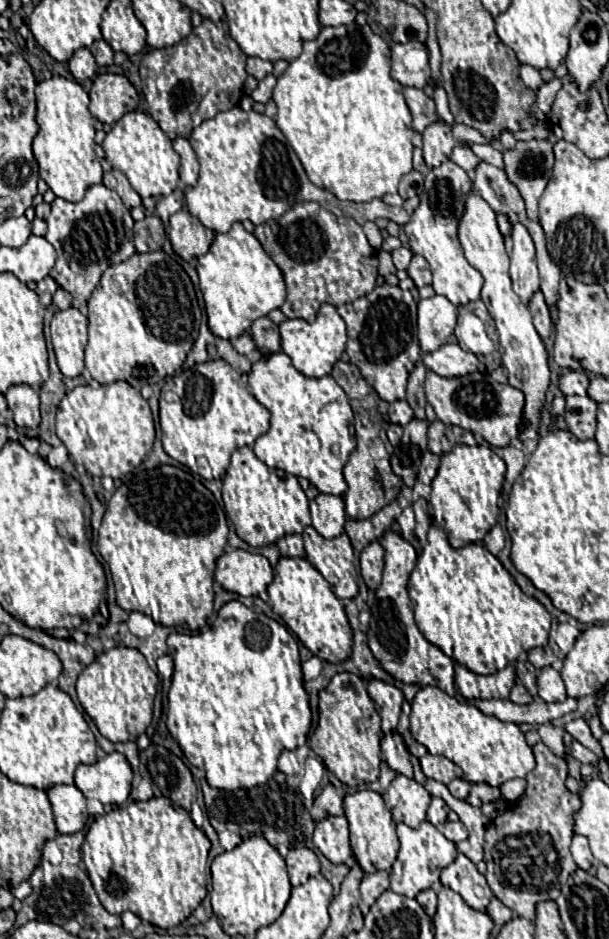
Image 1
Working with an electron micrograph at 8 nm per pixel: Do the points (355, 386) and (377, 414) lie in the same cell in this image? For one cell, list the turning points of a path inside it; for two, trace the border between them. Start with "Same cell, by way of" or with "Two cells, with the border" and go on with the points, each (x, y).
Same cell, by way of (362, 400)

